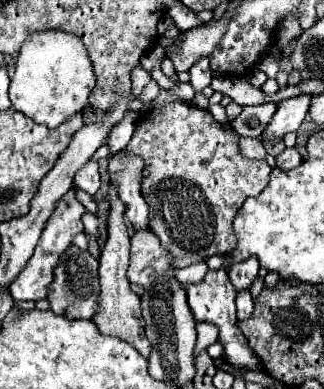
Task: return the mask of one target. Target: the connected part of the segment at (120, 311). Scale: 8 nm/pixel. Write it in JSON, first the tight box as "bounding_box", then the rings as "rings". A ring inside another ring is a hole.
{"bounding_box":[93,185,151,357],"rings":[[[113,185],[109,189],[109,201],[111,201],[111,215],[109,215],[109,237],[107,243],[101,251],[99,257],[99,281],[101,281],[101,293],[99,293],[99,309],[97,315],[93,317],[95,325],[99,327],[101,333],[105,335],[113,335],[119,337],[123,341],[127,341],[129,345],[133,345],[143,357],[149,355],[151,351],[151,343],[145,337],[145,323],[141,317],[141,307],[139,307],[139,295],[135,295],[129,287],[129,279],[127,279],[127,267],[129,267],[129,233],[125,227],[125,219],[123,219],[123,211],[125,205],[119,201]]]}

